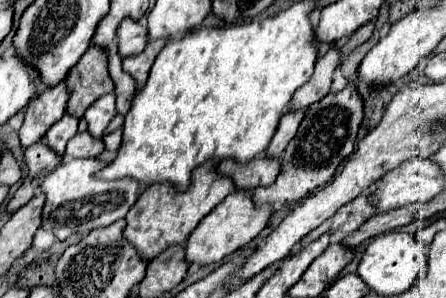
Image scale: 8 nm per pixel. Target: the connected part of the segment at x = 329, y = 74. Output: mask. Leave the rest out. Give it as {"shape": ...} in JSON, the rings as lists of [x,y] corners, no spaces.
{"shape":[[[333,46],[325,56],[321,56],[315,64],[315,72],[311,76],[311,80],[307,84],[303,84],[293,100],[291,100],[291,106],[289,108],[309,108],[313,102],[325,98],[331,90],[331,82],[333,82],[333,72],[335,68],[339,66],[341,62],[341,50],[339,46]]]}

